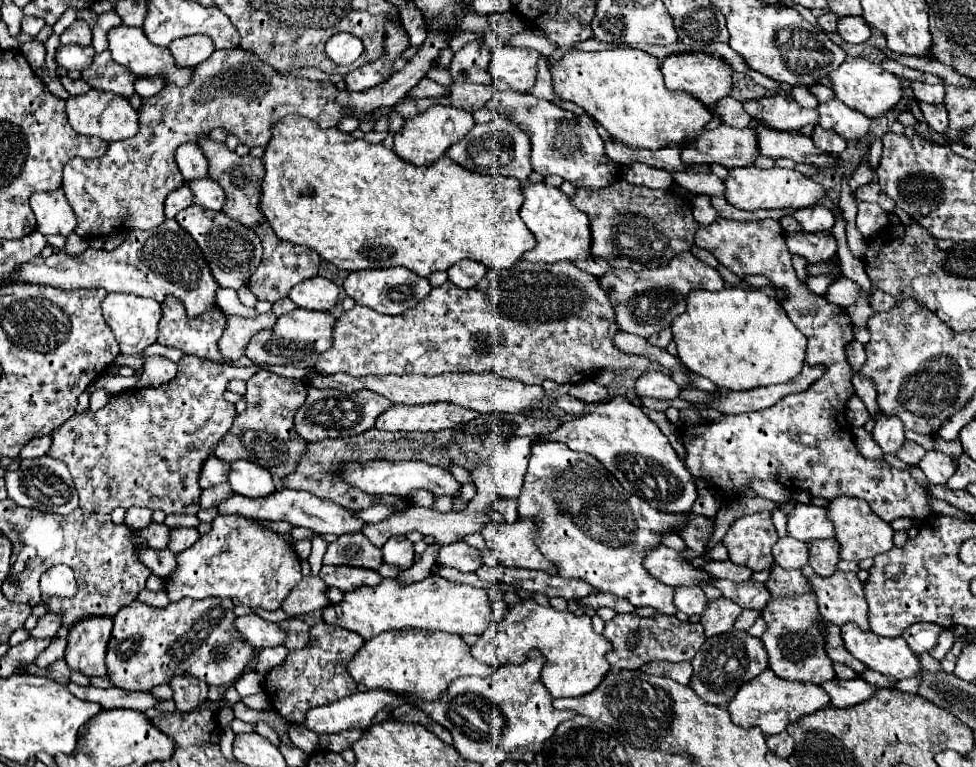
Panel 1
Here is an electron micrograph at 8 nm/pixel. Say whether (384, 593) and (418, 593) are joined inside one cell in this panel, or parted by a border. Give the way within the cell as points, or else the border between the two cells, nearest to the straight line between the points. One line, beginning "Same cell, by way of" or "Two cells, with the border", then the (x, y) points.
Same cell, by way of (401, 593)

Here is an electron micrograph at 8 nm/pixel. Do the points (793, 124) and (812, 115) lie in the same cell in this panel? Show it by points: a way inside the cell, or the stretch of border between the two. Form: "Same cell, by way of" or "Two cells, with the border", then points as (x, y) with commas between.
Same cell, by way of (802, 119)

